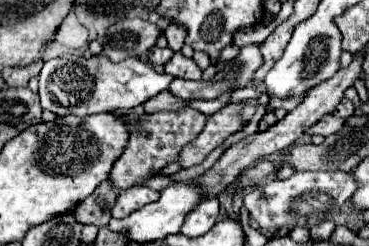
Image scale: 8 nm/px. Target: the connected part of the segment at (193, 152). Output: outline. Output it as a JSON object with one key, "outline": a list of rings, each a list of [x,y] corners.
{"outline":[[[228,104],[226,108],[208,116],[204,130],[192,142],[188,142],[182,148],[182,154],[178,156],[178,166],[180,168],[190,168],[190,166],[202,164],[202,160],[216,146],[220,146],[226,136],[238,132],[242,128],[240,110],[242,110],[242,104]]]}

